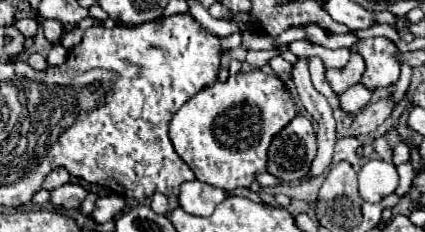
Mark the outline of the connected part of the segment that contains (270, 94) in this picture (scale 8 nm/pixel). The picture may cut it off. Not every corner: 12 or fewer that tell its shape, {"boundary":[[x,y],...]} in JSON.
{"boundary":[[253,69],[171,119],[177,155],[207,185],[249,187],[293,91]]}

